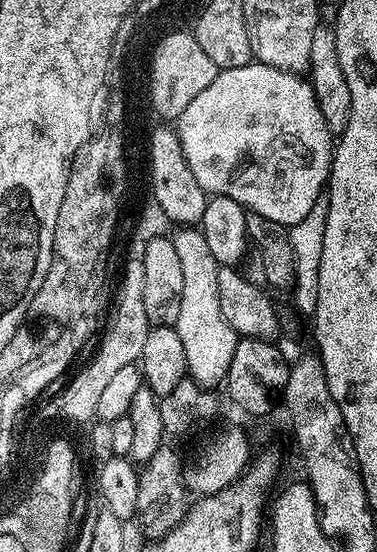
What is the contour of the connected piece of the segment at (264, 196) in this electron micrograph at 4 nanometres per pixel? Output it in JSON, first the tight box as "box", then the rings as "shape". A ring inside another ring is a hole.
{"box":[178,60,334,228],"shape":[[[255,60],[247,62],[242,68],[230,68],[221,70],[210,80],[210,85],[203,92],[198,92],[190,104],[186,104],[186,112],[182,112],[178,119],[178,133],[182,152],[186,156],[186,164],[190,164],[190,172],[194,172],[194,180],[209,195],[221,194],[230,196],[230,200],[238,200],[245,211],[266,216],[266,220],[274,220],[286,228],[298,224],[298,220],[304,219],[314,208],[314,200],[318,200],[320,194],[325,193],[328,185],[328,176],[332,173],[332,155],[334,153],[334,135],[329,130],[326,120],[322,120],[322,108],[318,108],[318,100],[312,91],[311,81],[307,77],[290,72],[282,72],[278,68],[270,68],[270,64],[262,64]]]}

